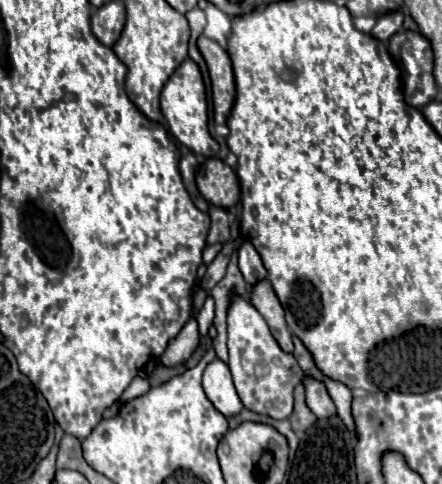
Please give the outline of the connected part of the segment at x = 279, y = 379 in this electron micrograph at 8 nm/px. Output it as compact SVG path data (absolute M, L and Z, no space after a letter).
M244 298L234 300L228 312L228 352L228 366L244 408L274 420L286 420L292 412L294 388L300 384L304 372L292 354L282 352L262 314Z

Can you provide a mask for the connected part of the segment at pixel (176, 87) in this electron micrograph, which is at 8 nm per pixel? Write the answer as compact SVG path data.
M186 58L174 74L168 78L168 82L162 88L160 94L160 108L168 122L168 128L176 140L180 140L184 146L188 146L194 154L202 154L206 158L218 154L218 142L208 132L208 102L206 102L206 86L202 80L202 72L198 64L190 58Z

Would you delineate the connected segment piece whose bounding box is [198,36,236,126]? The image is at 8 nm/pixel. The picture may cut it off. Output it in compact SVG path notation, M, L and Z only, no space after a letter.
M200 36L198 38L198 48L202 56L206 58L210 80L212 80L212 100L214 100L214 122L216 124L226 124L234 100L236 100L236 82L234 82L234 72L232 72L232 62L230 54L226 48L222 48L218 42Z

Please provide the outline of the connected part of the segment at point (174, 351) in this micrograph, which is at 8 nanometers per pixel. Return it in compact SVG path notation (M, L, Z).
M190 320L182 330L180 334L168 344L166 352L162 354L160 362L166 362L168 368L174 368L178 364L184 364L192 354L194 350L198 348L198 342L200 342L200 334L198 334L198 324L196 320Z

